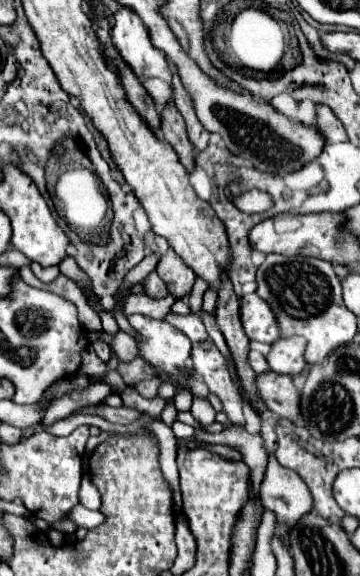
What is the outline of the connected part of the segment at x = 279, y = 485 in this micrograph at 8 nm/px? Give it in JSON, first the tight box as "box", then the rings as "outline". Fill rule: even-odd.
{"box":[260,456,312,546],"outline":[[[268,456],[268,470],[260,484],[262,506],[276,516],[276,534],[288,546],[288,530],[300,522],[300,518],[312,512],[312,494],[304,480],[280,466],[274,456]]]}

